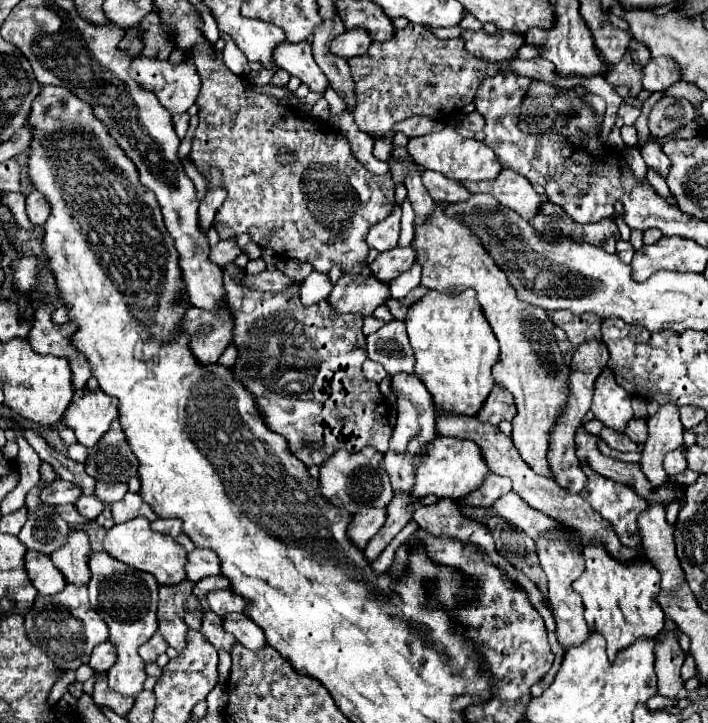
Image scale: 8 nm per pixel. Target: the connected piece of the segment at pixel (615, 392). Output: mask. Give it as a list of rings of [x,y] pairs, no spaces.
[[[604,368],[602,374],[596,378],[594,400],[590,410],[594,412],[596,420],[620,432],[624,432],[624,426],[632,418],[630,396],[616,384],[614,372],[610,368]]]

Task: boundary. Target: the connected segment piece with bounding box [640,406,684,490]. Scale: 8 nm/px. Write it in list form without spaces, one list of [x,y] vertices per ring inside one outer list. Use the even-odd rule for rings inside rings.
[[[662,406],[654,416],[648,418],[648,440],[642,450],[642,472],[648,478],[652,490],[658,490],[668,482],[668,476],[662,468],[662,460],[668,452],[682,448],[684,426],[676,406]]]

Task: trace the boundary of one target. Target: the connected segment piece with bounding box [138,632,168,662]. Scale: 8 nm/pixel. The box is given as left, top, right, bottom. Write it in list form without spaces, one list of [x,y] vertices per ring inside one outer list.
[[[156,632],[156,634],[146,642],[146,644],[142,644],[142,646],[140,646],[138,654],[140,654],[140,658],[142,658],[144,662],[154,662],[160,654],[164,654],[164,652],[166,652],[166,648],[168,648],[166,640]]]

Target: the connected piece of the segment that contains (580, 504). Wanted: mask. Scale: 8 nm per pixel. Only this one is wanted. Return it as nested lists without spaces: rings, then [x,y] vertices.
[[[440,412],[436,414],[436,426],[438,426],[438,434],[442,434],[442,436],[456,436],[456,438],[476,442],[480,446],[482,454],[484,454],[484,460],[488,462],[488,466],[494,474],[508,476],[512,480],[512,490],[516,494],[520,494],[520,498],[524,498],[524,502],[528,502],[532,508],[542,510],[544,514],[548,514],[556,522],[564,522],[564,526],[576,526],[576,530],[580,530],[580,534],[584,534],[584,544],[588,544],[590,540],[604,542],[606,548],[610,550],[610,554],[618,560],[624,560],[624,562],[644,554],[642,548],[624,546],[618,540],[612,526],[588,502],[584,502],[584,498],[580,494],[572,494],[572,492],[564,490],[562,486],[558,486],[556,482],[552,482],[550,478],[540,478],[538,474],[534,474],[532,468],[518,454],[516,446],[512,444],[512,438],[506,436],[504,432],[500,432],[498,426],[482,424],[474,416],[446,416],[446,414],[440,414]]]

